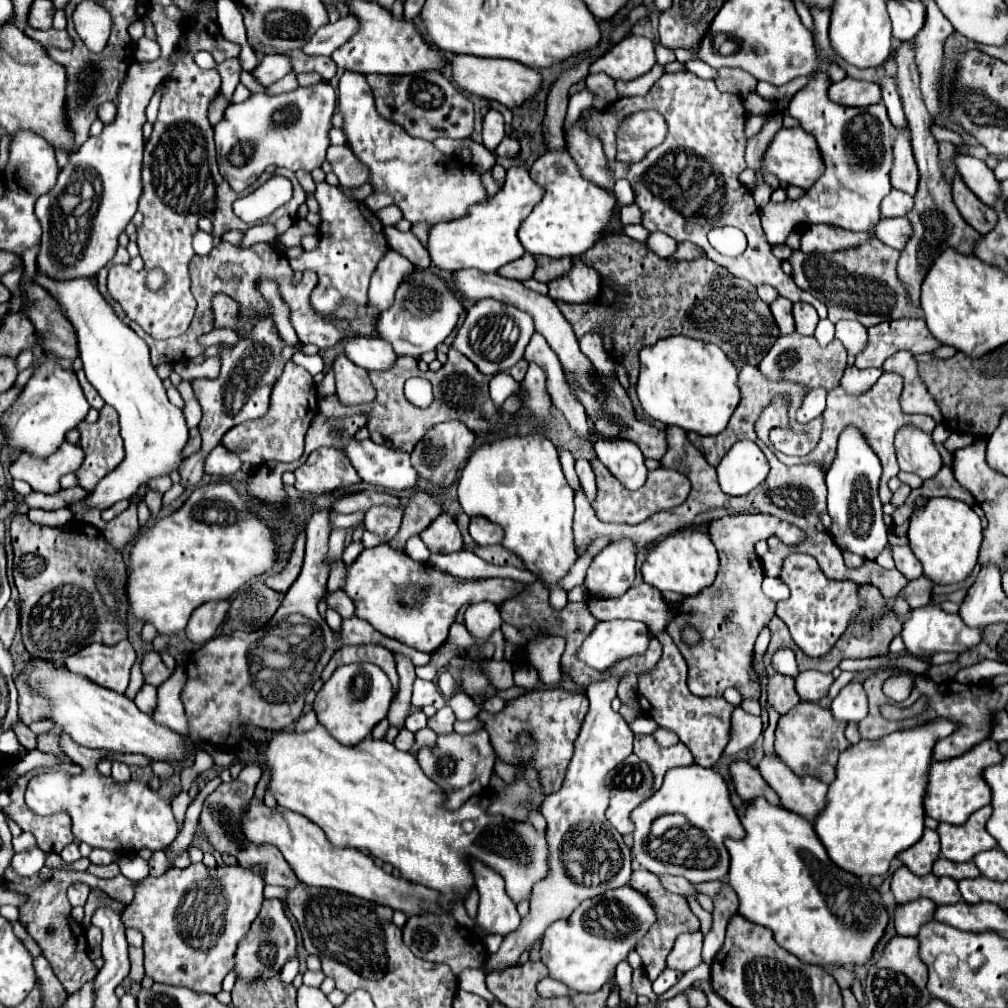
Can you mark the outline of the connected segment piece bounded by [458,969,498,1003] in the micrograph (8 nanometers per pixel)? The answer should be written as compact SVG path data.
M468 969L468 971L464 971L458 977L458 987L484 997L488 1003L494 1003L494 1001L498 1003L498 999L494 995L490 995L488 987L484 985L484 971L482 969Z

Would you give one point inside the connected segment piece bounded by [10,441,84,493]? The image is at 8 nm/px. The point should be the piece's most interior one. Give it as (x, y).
(42, 474)

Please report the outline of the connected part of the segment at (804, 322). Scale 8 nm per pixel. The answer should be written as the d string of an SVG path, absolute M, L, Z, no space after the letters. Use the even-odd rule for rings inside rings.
M794 303L794 321L800 335L812 335L818 325L818 313L808 303Z

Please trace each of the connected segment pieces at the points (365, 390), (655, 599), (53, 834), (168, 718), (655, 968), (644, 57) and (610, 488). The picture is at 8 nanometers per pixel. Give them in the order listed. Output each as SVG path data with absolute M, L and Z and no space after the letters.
M344 355L336 357L334 375L336 375L336 395L344 405L368 403L376 397L376 391L368 379L368 371L354 365Z
M638 585L632 587L616 599L590 599L586 601L590 613L598 621L610 621L610 619L634 619L644 621L650 627L650 633L658 633L666 629L670 613L666 611L666 603L662 601L662 595L654 585Z
M22 791L18 795L10 793L12 803L6 807L6 813L20 825L22 831L30 831L38 847L44 853L60 853L66 845L74 841L70 831L70 817L66 813L56 813L52 817L36 817L24 803Z
M176 667L172 677L158 687L158 705L152 713L152 719L156 719L160 725L174 729L180 735L188 731L184 707L180 701L180 693L184 685L186 685L186 671L184 667Z
M638 869L632 873L632 879L630 879L630 885L642 893L646 893L650 897L650 901L654 903L656 907L656 913L658 913L658 923L652 925L652 929L646 933L646 937L636 945L636 951L640 955L642 963L644 963L644 971L646 971L646 977L650 981L654 981L664 969L666 969L666 957L668 953L672 951L672 945L676 941L676 937L680 933L694 933L700 929L700 921L698 917L692 913L692 909L688 907L688 901L676 893L670 893L666 887L662 887L662 883L658 881L658 877L654 873L648 873L646 869Z
M628 35L612 47L604 57L590 65L590 73L604 71L612 79L636 79L656 63L654 43L642 35Z
M592 459L590 463L592 463L592 469L596 473L596 483L598 483L598 497L596 497L594 509L596 509L598 519L606 521L606 523L630 523L630 525L642 523L644 519L648 519L650 515L654 515L662 509L672 509L672 507L684 503L688 497L684 493L690 491L688 489L688 477L678 473L678 471L666 469L666 467L650 471L648 481L644 483L642 489L628 491L610 475L610 471L606 471L606 467L598 459Z

